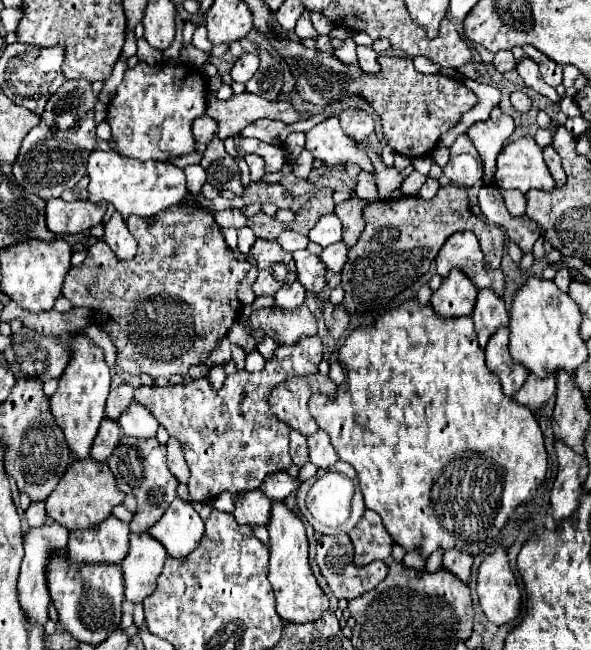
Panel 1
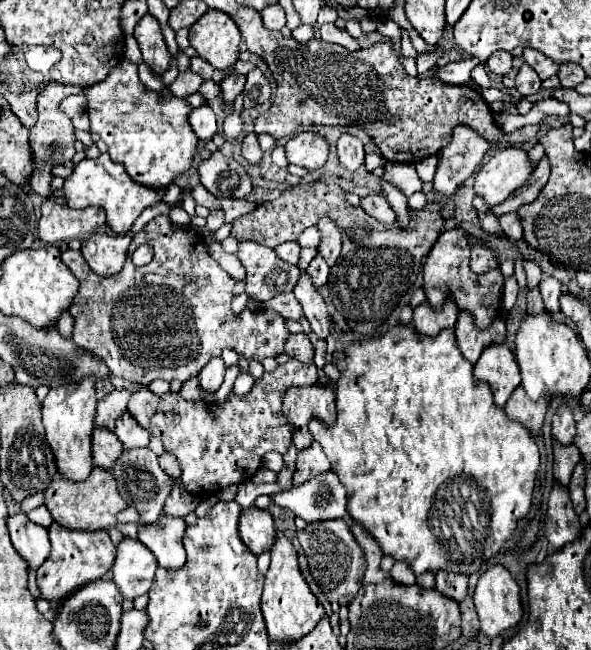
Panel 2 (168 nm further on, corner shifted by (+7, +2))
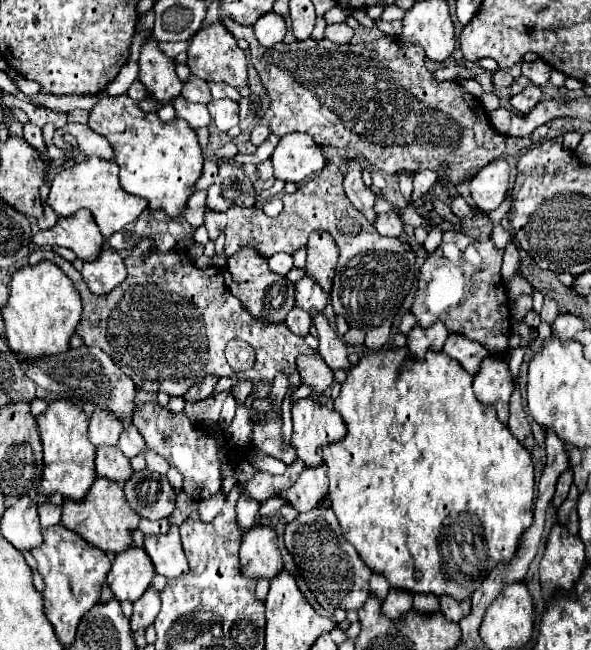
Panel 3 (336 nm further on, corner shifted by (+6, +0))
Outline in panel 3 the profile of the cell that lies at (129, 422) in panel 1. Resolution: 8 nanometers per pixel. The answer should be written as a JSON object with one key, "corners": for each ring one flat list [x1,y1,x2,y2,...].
{"corners":[[127,426,117,442,117,448,127,456,127,458,135,458,143,448,145,448,145,440,143,436,139,434,137,428,133,426]]}

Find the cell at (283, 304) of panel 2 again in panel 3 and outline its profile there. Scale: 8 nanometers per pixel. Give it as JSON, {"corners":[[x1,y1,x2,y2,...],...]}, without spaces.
{"corners":[[293,308,287,314,285,324,287,324,287,328,291,328,293,334,307,336,309,334,309,328,311,328,311,316,305,310,301,310,301,308]]}

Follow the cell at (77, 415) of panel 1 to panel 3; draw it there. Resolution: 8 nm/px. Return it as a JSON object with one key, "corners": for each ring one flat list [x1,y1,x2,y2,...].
{"corners":[[53,400,47,410,37,418,41,444,43,444,43,476,39,484,41,496,61,494,69,500,85,500,91,484,95,482,95,448,87,438,87,416,69,400]]}

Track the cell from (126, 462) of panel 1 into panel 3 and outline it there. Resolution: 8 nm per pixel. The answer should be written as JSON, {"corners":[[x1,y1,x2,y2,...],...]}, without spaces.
{"corners":[[135,472,131,480,125,482,125,496,129,506,147,520,169,518,175,510,175,490,163,476,153,476,151,472]]}

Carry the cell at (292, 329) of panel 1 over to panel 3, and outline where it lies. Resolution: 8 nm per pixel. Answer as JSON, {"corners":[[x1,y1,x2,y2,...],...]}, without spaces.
{"corners":[[317,354,315,356,299,356,297,368,301,374,301,382,313,390,311,392,313,402,319,402,319,396,323,396,333,384,333,370,329,370,325,360]]}

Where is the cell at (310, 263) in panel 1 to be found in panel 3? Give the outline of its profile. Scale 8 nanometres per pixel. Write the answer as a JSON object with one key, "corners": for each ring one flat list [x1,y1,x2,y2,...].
{"corners":[[315,314,313,324,315,324,317,334,319,334,319,354,327,362,327,366,331,370,343,368,349,372,351,362,347,358,347,346,343,342,343,338,329,326,329,322,323,314]]}

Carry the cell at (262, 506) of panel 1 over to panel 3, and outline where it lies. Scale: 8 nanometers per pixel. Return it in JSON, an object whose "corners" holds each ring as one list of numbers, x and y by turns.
{"corners":[[255,526,243,534,241,540,241,572,253,580,271,580,281,572,283,560,277,548,277,534,267,526]]}

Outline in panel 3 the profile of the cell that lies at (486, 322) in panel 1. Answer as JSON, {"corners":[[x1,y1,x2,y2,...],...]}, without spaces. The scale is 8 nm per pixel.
{"corners":[[459,334,459,336,449,336,447,338,447,342,443,346,443,354,457,360,471,376,475,376,479,372,479,364,483,362,483,358,489,352,481,344,475,344,473,340]]}

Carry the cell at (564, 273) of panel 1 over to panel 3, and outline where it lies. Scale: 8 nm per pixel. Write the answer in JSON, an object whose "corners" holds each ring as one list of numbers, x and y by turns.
{"corners":[[545,298,545,302,543,302,543,308,541,308,541,320,543,322,553,322,555,318,557,318,557,314,559,314,559,308,557,308,557,304,555,304,555,300,551,300,551,298]]}

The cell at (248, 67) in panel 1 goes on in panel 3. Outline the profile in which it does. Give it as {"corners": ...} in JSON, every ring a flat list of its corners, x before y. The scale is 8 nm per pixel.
{"corners":[[223,98,223,100,215,100,213,104,215,104,215,110,217,110,215,124,217,124,219,132,227,132,229,128,239,124,239,116,237,116,239,106,237,106,237,102,233,102,229,98]]}

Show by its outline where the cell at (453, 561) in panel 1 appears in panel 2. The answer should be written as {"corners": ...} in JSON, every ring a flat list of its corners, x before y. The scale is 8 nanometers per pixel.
{"corners":[[440,570,440,574,436,574,436,588,444,596,460,602,466,596,466,590,468,590,468,576,458,574,458,572]]}

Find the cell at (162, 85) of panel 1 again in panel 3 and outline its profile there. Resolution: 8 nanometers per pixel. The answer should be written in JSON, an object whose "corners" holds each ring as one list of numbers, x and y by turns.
{"corners":[[99,92,97,98,99,102,91,110,89,126,111,142,117,158,115,162,121,168,121,188,145,198,149,210,163,210,169,218,181,218,203,166,203,154,195,132,183,120,165,124,155,112,139,110,135,100,127,94,111,98,105,92]]}

